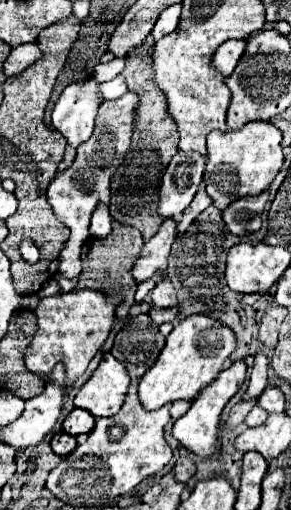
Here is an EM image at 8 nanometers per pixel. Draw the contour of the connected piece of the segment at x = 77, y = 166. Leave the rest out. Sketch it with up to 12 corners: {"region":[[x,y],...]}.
{"region":[[136,93],[100,103],[92,137],[50,183],[70,243],[88,237],[96,201],[130,147]]}

